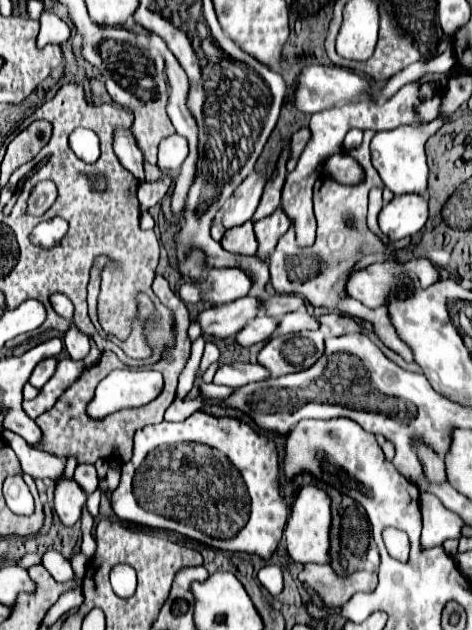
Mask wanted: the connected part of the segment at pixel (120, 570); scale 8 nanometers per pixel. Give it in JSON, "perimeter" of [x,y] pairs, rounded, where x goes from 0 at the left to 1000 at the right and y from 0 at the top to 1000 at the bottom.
{"perimeter":[[[246,895],[233,908],[233,924],[237,924],[237,933],[242,940],[254,946],[254,949],[271,949],[284,943],[288,937],[288,908],[280,898],[267,898],[267,895]]]}

